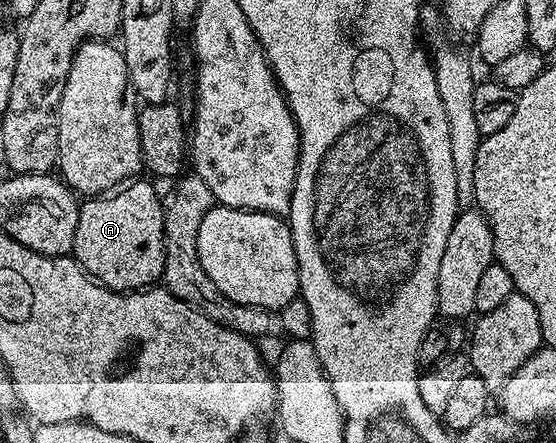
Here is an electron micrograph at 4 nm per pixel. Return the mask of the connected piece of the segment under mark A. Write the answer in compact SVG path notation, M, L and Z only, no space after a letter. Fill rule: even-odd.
M142 179L130 180L124 187L110 192L108 195L90 196L88 199L80 202L77 211L77 226L75 227L75 243L73 244L72 256L75 258L77 264L80 265L94 281L104 285L107 289L116 289L119 293L127 293L156 286L158 282L162 280L165 271L165 228L163 227L163 211L161 210L163 197L160 192L157 194L147 182L141 180Z

